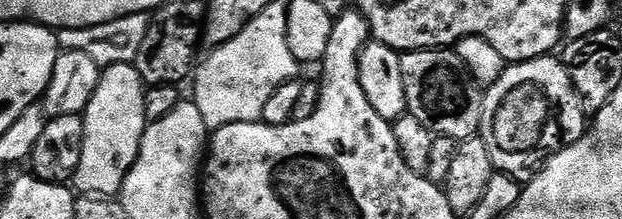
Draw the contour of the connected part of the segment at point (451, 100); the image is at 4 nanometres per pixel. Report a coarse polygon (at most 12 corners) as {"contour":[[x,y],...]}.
{"contour":[[453,49],[401,56],[408,114],[458,141],[481,130],[481,84]]}

